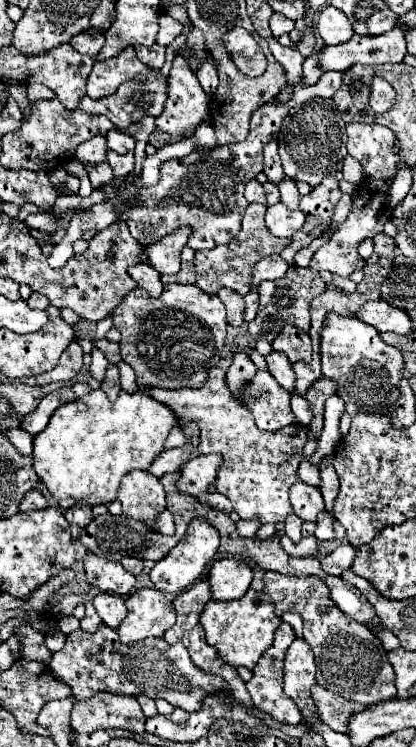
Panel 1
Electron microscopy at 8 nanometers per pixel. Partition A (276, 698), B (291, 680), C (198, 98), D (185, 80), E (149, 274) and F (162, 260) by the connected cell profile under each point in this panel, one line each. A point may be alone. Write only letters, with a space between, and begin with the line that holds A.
A
B
C D
E
F

